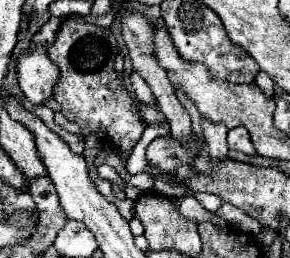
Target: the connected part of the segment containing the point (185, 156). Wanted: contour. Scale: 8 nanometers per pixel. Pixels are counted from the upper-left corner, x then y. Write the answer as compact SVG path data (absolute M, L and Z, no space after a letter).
M158 137L146 149L148 165L156 165L156 167L164 169L166 173L176 171L176 167L182 163L190 163L192 157L196 157L196 155L198 155L198 151L186 151L172 137Z

